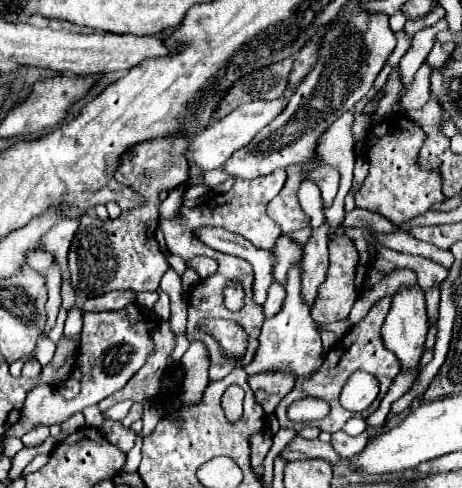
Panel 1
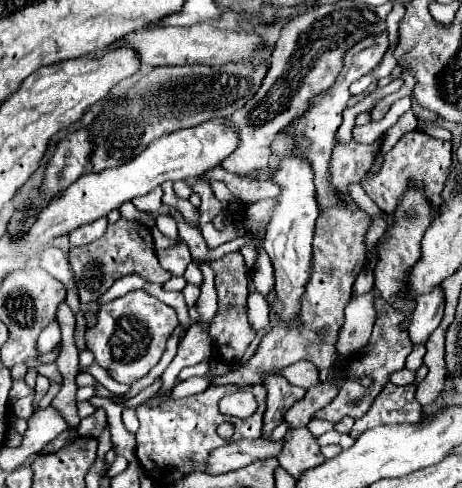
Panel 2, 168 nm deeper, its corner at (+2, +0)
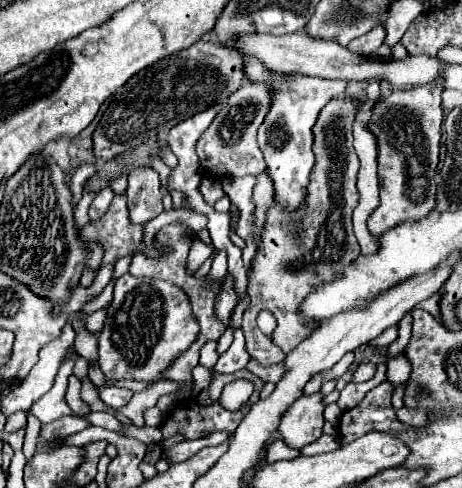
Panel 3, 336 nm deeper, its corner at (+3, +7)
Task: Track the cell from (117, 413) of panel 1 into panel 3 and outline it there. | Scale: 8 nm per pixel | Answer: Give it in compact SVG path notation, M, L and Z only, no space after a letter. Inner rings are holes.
M219 250L217 256L213 258L213 266L211 266L209 276L213 282L221 282L225 278L225 274L227 274L227 254L225 254L225 250Z

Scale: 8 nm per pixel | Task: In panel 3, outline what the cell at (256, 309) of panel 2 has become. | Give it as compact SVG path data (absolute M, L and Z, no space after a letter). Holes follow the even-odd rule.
M259 314L257 316L257 326L261 328L263 334L271 336L271 332L275 330L275 316L273 314Z

